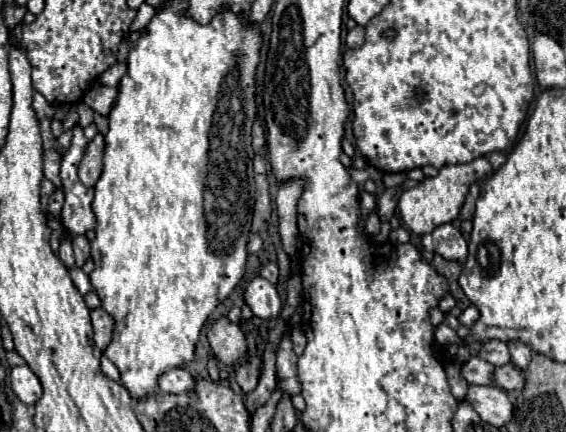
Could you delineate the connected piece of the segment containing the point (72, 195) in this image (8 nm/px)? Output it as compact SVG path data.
M75 125L71 147L61 159L61 175L59 177L61 177L61 183L65 189L65 205L63 205L61 217L63 217L63 227L67 229L67 233L71 237L85 235L85 231L95 227L95 215L91 209L93 189L87 189L77 177L77 169L83 159L87 143L89 141L83 135L83 127Z

